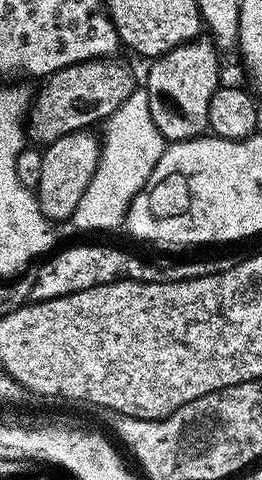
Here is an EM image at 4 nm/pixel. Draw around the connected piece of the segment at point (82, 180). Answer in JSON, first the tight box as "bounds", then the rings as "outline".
{"bounds":[36,130,99,221],"outline":[[[90,130],[73,132],[67,136],[56,138],[56,142],[45,145],[42,152],[43,165],[36,195],[42,215],[46,217],[47,221],[69,221],[73,217],[80,198],[84,198],[84,190],[88,190],[94,171],[98,168],[99,155],[99,137]]]}

